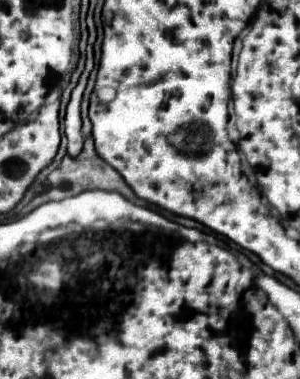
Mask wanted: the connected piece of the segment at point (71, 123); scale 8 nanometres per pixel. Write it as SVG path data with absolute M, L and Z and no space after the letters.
M79 81L77 87L71 93L71 101L67 105L67 115L65 115L65 135L69 139L69 155L77 157L77 153L81 153L83 147L83 133L81 133L81 95L85 91L87 81Z

